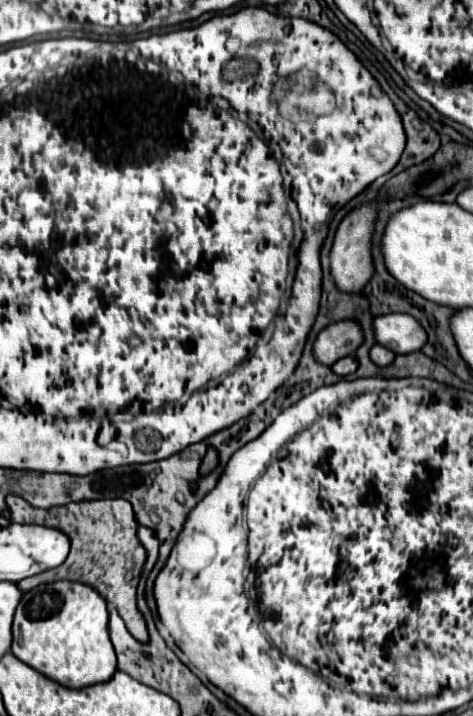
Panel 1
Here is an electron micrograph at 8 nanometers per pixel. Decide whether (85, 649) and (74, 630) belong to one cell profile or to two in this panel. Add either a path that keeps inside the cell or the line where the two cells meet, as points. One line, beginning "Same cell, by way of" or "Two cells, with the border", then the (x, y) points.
Same cell, by way of (87, 645)

